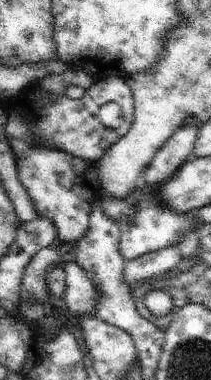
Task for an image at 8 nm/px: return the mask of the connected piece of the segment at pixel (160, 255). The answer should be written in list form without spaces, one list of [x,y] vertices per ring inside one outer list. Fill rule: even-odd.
[[[171,245],[152,253],[143,254],[143,256],[127,262],[122,279],[124,283],[133,287],[150,278],[165,276],[168,271],[178,266],[177,262],[181,258],[181,249],[178,245]]]

